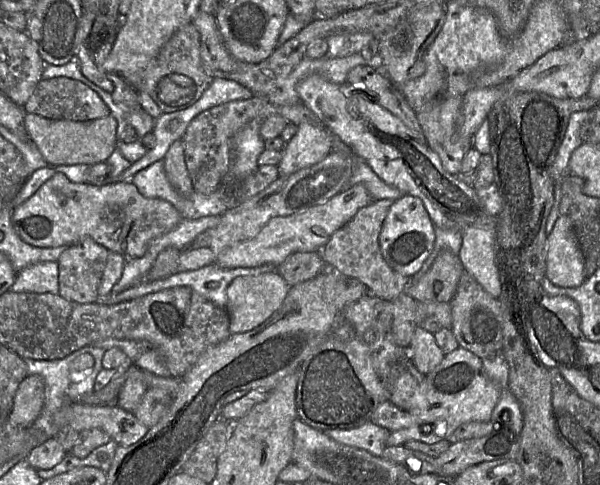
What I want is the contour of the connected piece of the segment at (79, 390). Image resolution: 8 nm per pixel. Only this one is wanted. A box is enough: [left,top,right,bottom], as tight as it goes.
[25,345,105,436]

